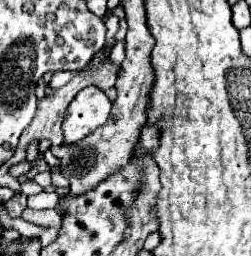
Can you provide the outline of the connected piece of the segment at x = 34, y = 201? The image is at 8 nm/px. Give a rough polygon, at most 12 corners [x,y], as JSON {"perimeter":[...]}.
{"perimeter":[[42,191],[28,196],[27,207],[55,209],[61,216],[57,193]]}

